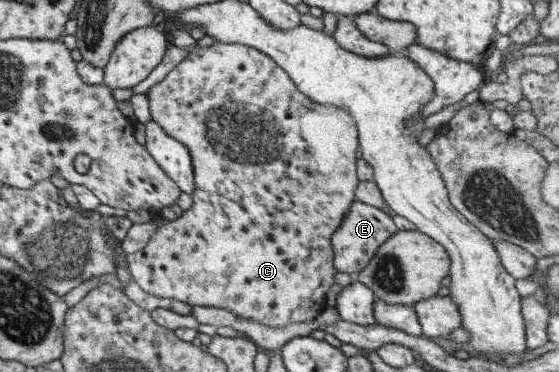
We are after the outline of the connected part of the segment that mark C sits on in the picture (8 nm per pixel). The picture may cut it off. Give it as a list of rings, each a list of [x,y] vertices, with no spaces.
[[[214,41],[207,47],[196,45],[186,57],[168,71],[162,80],[156,82],[145,93],[148,99],[148,113],[166,135],[182,143],[190,153],[194,175],[194,191],[190,194],[192,206],[174,221],[163,221],[157,225],[147,245],[132,254],[125,255],[125,263],[131,277],[142,291],[156,298],[176,299],[189,306],[217,307],[226,309],[243,319],[256,321],[267,327],[283,327],[290,323],[309,323],[325,308],[326,290],[334,282],[336,268],[330,238],[340,226],[348,207],[354,201],[354,191],[359,183],[356,175],[357,160],[354,153],[358,147],[357,127],[344,110],[330,105],[320,105],[300,93],[286,72],[261,51],[239,43]]]

